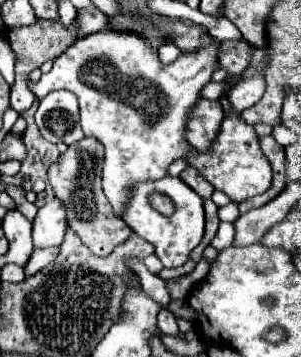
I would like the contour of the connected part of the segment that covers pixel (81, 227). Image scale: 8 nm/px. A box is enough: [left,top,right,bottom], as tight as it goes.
[48,138,130,256]

